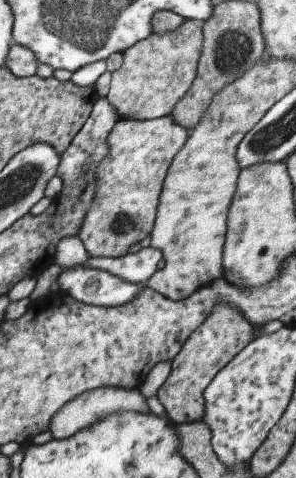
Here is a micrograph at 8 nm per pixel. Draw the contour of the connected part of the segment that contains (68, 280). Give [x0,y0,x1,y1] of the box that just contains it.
[57,265,145,307]

